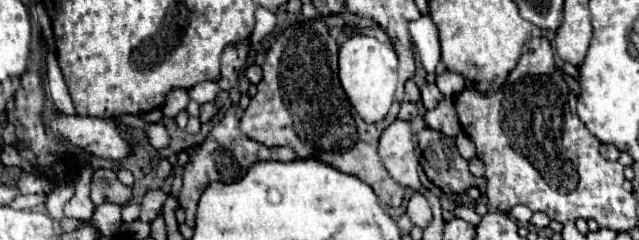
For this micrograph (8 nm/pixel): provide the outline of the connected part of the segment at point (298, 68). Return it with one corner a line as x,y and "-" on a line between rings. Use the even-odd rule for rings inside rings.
313,19
313,21
303,21
303,23
293,25
267,51
267,57
263,63
263,79
257,85
257,95
251,99
249,107
243,113
241,131
247,137
261,141
269,147
289,145
303,159
305,157
317,157
317,159
341,169
343,173
355,175
361,181
365,181
377,193
381,203
385,203
389,207
399,207
403,203
405,189
391,179
391,175
387,173
387,169
383,167
383,163
377,155
379,135
383,133
383,129
387,125
391,125
397,119
397,113
399,113
397,107
399,105
401,103
393,101
393,107
387,113
387,117
383,121
375,123
375,127
371,127
371,131
361,131
361,135
359,135
357,117
353,117
353,107
343,97
343,89
341,89
339,77
337,77
337,45
335,45
335,39
329,35
327,27
319,19

